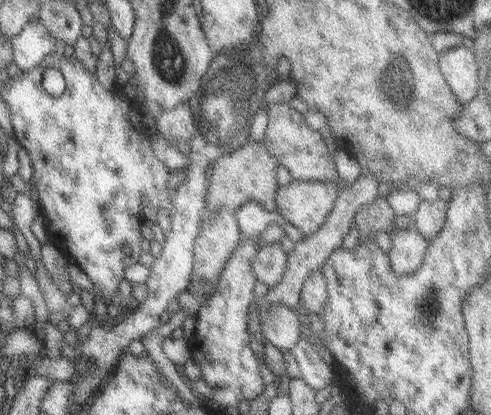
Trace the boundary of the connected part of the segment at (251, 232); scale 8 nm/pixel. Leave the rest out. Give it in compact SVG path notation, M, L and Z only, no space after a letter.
M254 201L238 207L233 216L240 231L240 239L258 239L267 225L281 223L280 215L276 211L265 211Z

